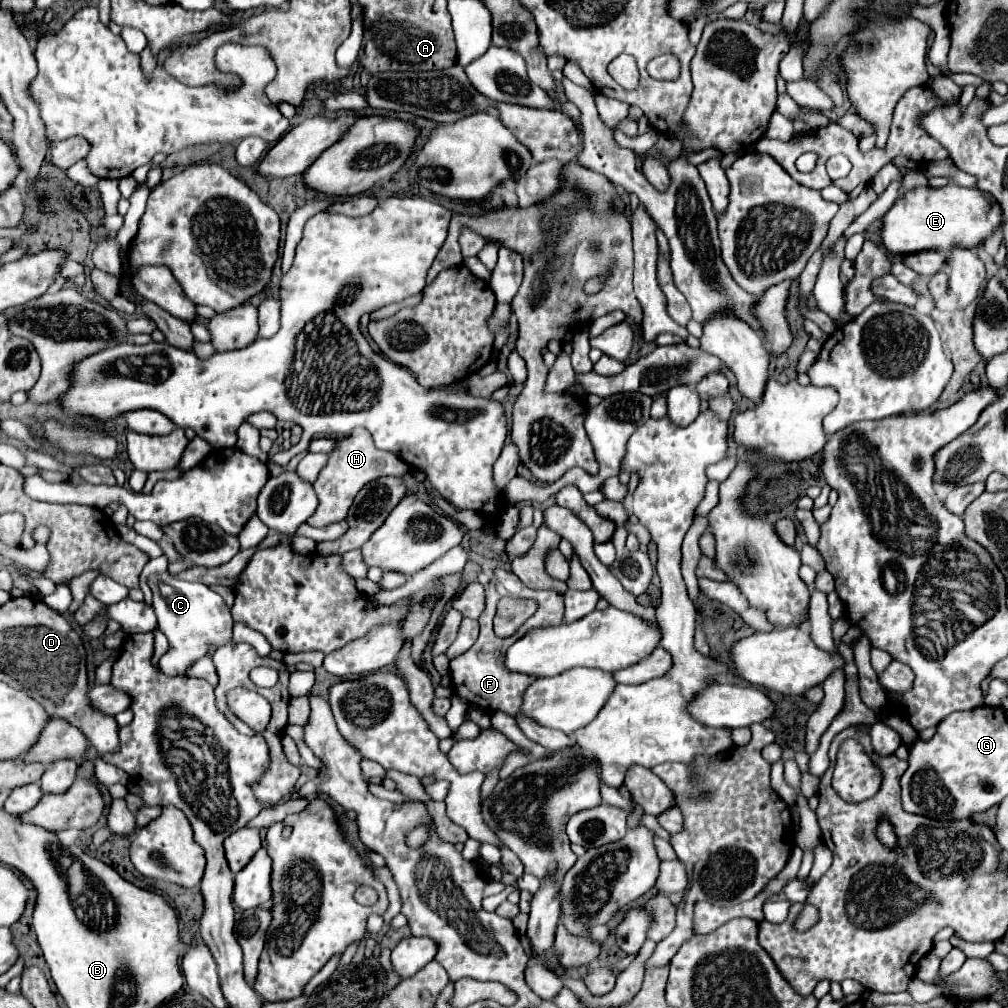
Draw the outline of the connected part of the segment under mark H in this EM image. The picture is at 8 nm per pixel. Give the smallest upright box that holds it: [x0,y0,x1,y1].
[307,429,409,527]

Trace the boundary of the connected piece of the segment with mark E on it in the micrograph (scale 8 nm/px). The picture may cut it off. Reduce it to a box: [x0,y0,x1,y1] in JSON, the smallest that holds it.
[879,183,1001,255]

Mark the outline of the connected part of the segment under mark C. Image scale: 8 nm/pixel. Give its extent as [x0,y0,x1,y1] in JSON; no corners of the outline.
[147,571,233,675]

